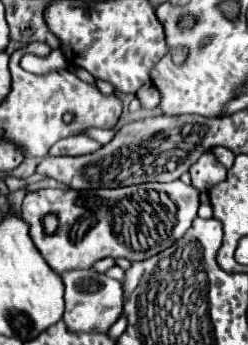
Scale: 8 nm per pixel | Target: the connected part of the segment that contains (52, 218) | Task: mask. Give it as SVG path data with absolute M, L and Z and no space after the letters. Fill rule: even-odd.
M174 181L174 183L144 183L144 185L130 185L130 187L118 187L118 189L84 189L84 191L74 191L74 189L38 189L32 191L24 197L22 203L22 219L30 225L30 237L34 241L34 245L38 247L38 251L42 253L44 261L56 271L56 273L64 273L70 269L90 269L96 261L104 259L104 257L124 257L128 261L144 261L152 255L158 255L160 251L168 249L174 241L178 241L186 229L192 225L196 211L200 205L200 191L192 185L184 185L182 181ZM142 191L162 191L166 193L170 199L174 199L174 205L178 207L178 223L174 223L172 231L162 231L162 235L158 231L154 231L154 221L152 215L142 213L138 207L134 205L130 195L142 195Z

